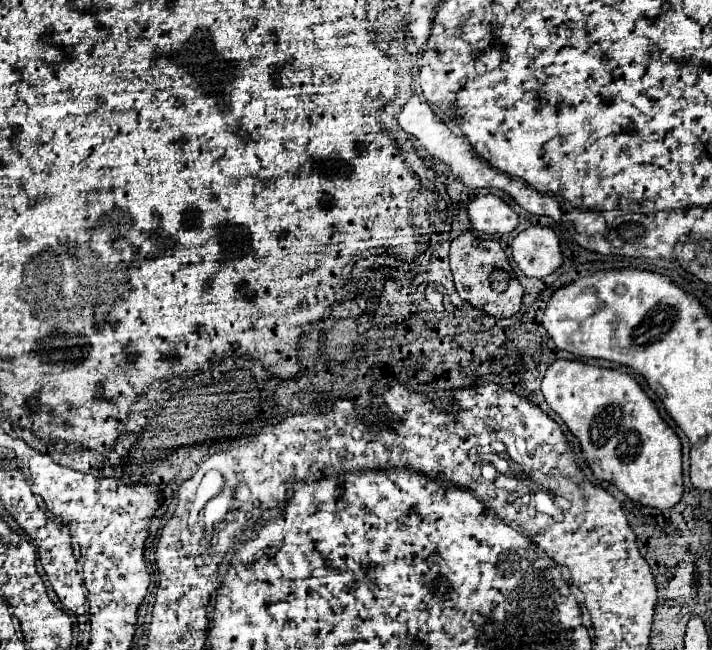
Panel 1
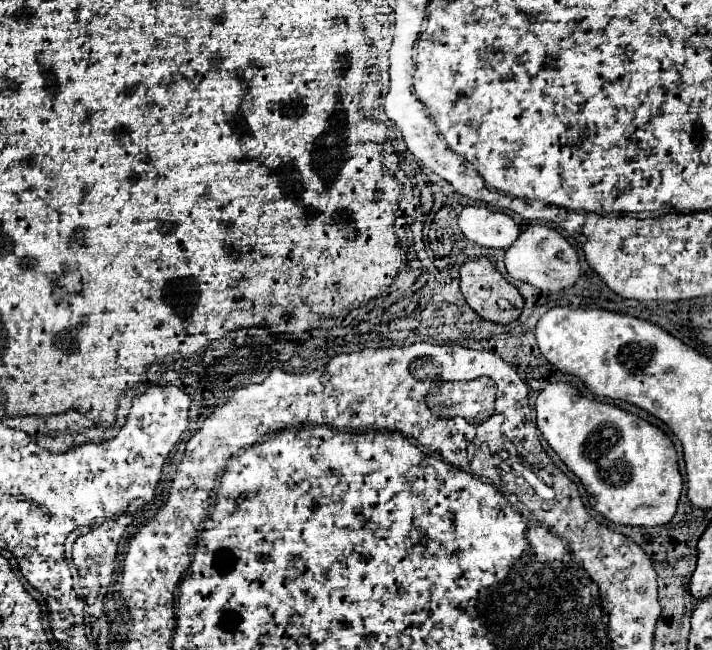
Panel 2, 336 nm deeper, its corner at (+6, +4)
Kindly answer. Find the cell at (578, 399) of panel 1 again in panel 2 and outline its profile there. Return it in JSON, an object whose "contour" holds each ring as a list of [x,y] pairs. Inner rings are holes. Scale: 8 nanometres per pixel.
{"contour":[[[548,383],[546,389],[538,395],[536,423],[562,463],[582,481],[582,485],[594,499],[594,511],[604,519],[616,525],[636,527],[660,527],[672,521],[682,493],[682,475],[674,443],[658,427],[614,405],[590,401],[568,383]]]}

